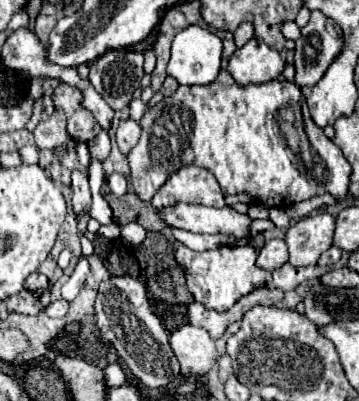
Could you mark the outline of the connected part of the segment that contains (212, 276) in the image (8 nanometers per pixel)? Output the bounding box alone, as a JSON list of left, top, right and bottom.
[174,244,272,312]

